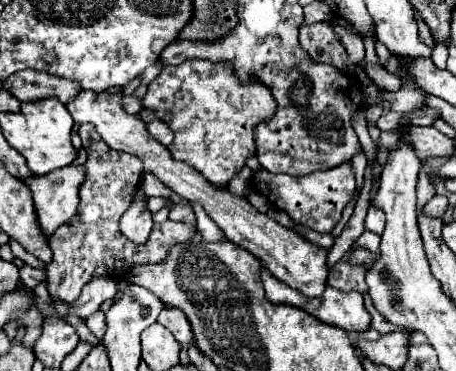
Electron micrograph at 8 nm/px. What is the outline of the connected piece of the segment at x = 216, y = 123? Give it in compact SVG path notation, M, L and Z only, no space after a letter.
M157 59L155 65L161 67L161 73L147 87L147 93L143 97L145 111L151 111L157 119L165 121L175 133L175 139L169 145L169 151L175 159L195 167L213 185L227 187L227 183L245 167L247 159L257 155L253 129L255 125L259 125L261 121L267 121L277 111L273 93L269 93L269 89L265 89L261 81L241 81L233 73L233 65L229 65L229 61L215 63L215 61L193 59L181 65L165 65L161 59Z

